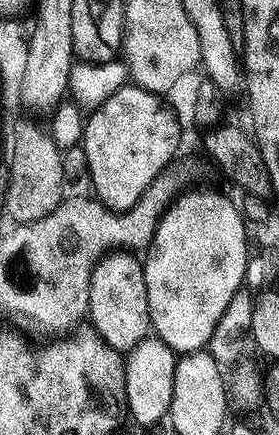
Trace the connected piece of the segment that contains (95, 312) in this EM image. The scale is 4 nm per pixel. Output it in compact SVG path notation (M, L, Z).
M109 251L97 262L91 275L87 321L113 349L134 349L144 337L150 336L149 304L145 267L140 256L129 251Z

